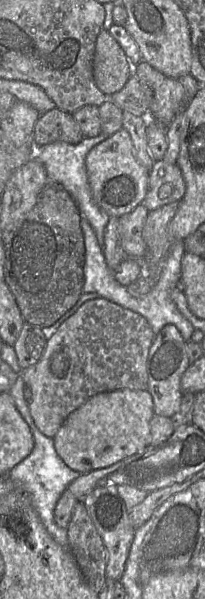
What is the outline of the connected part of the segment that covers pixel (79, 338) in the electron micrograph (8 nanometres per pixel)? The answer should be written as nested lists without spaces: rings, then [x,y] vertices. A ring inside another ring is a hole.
[[[103,297],[86,301],[47,341],[39,361],[17,373],[32,390],[29,411],[39,431],[54,438],[66,418],[98,393],[119,389],[147,390],[147,359],[154,337],[148,321],[139,313]]]

